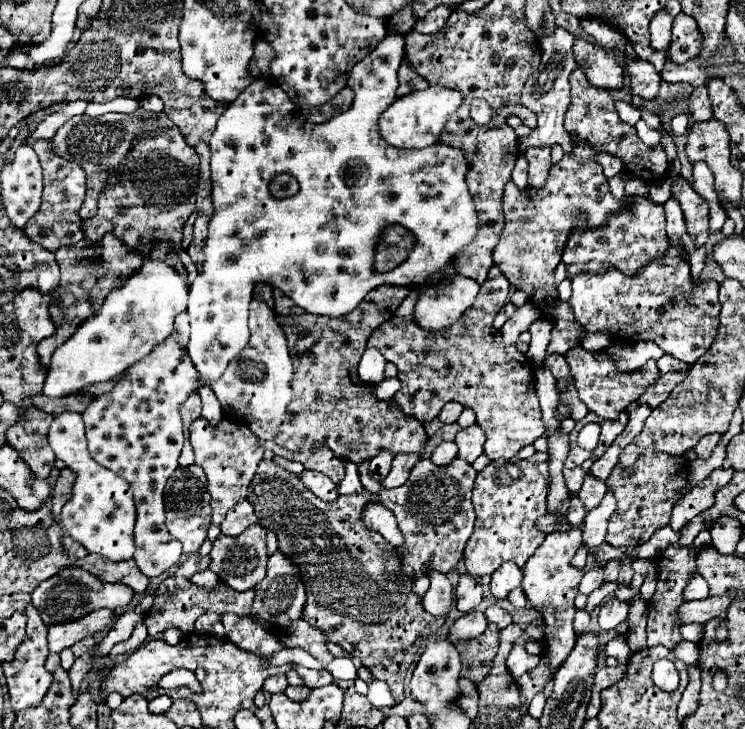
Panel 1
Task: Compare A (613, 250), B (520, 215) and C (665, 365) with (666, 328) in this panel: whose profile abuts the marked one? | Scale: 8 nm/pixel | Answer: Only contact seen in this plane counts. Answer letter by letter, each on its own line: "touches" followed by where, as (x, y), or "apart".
A: touches (621, 271)
B: touches (575, 318)
C: touches (677, 358)

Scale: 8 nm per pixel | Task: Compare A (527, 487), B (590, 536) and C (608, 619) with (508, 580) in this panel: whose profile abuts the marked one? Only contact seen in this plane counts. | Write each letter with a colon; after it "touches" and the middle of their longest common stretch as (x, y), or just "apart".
A: touches (507, 560)
B: apart
C: apart

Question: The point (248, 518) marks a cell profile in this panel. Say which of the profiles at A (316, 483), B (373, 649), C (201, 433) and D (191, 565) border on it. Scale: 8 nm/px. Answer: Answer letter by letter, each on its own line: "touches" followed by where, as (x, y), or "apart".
A: apart
B: touches (253, 509)
C: touches (231, 508)
D: apart

